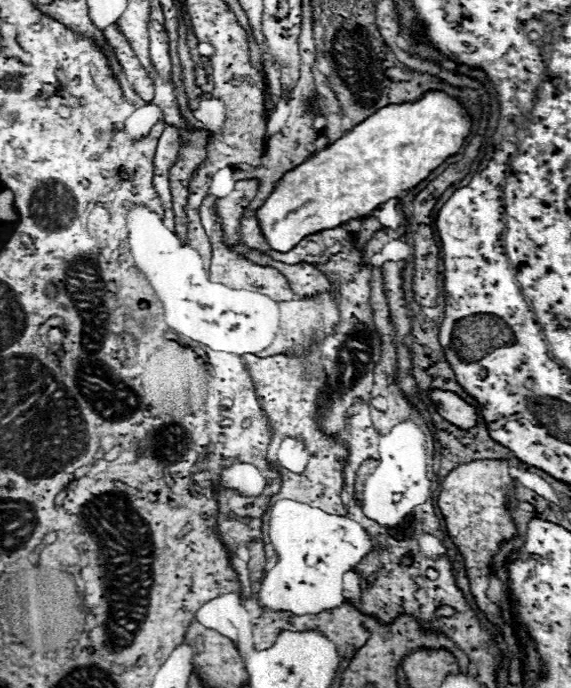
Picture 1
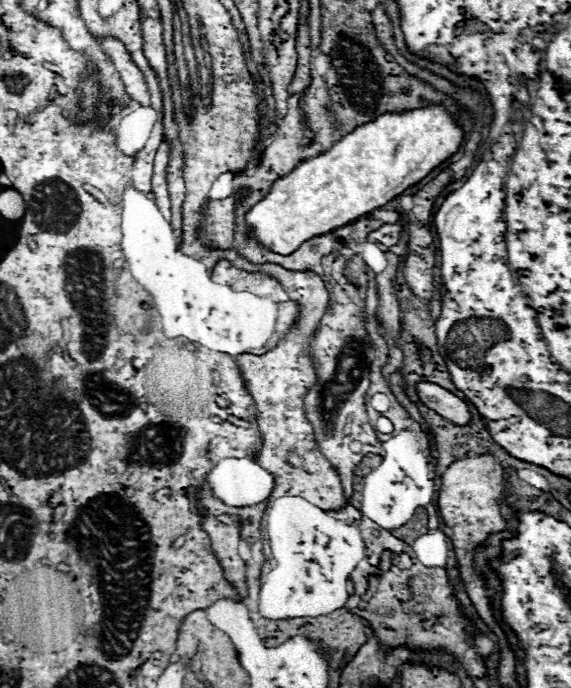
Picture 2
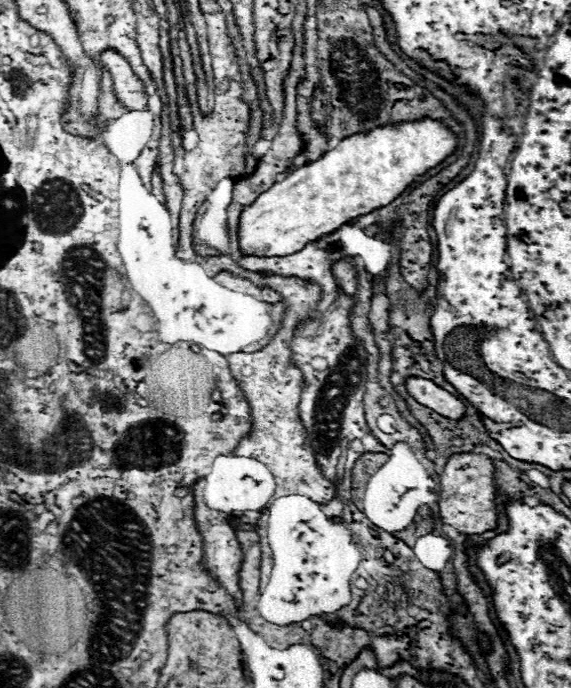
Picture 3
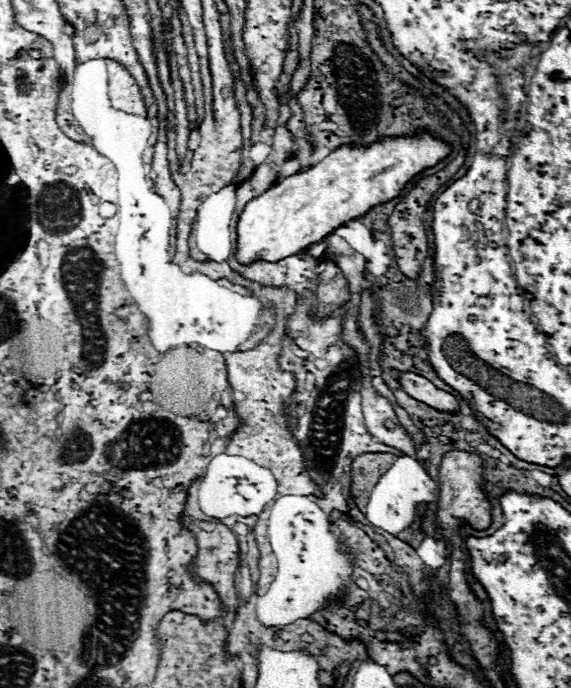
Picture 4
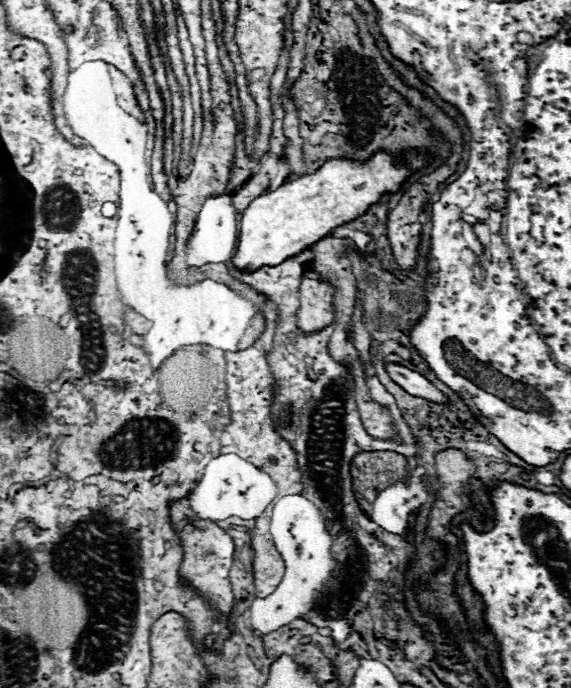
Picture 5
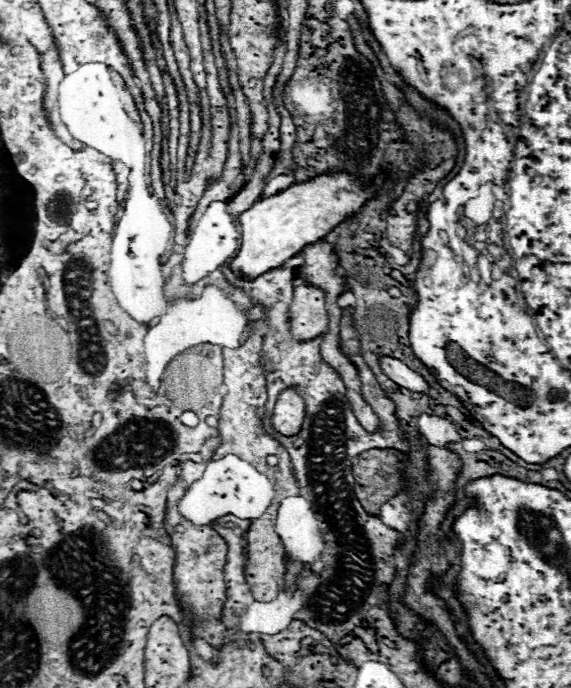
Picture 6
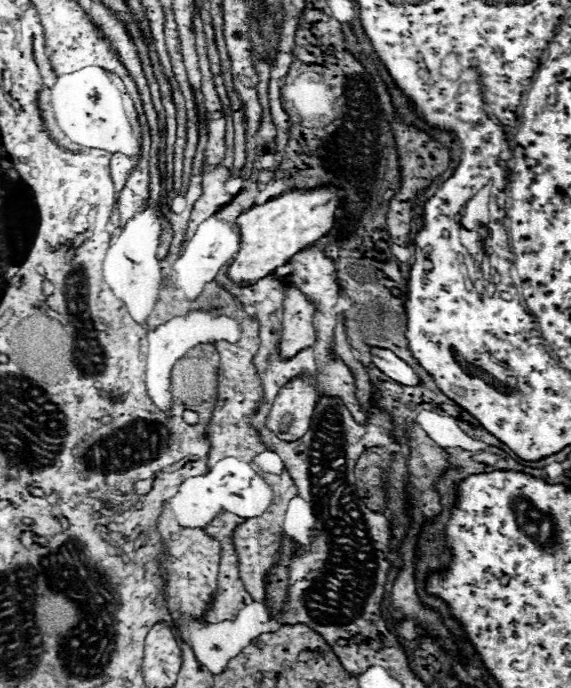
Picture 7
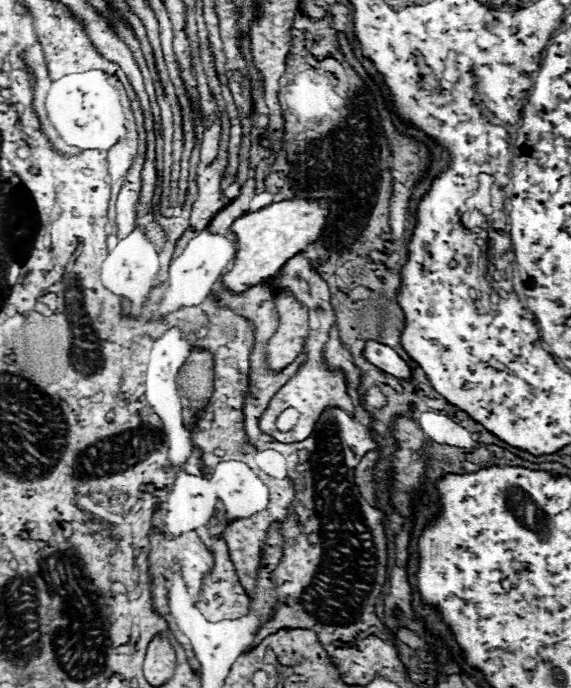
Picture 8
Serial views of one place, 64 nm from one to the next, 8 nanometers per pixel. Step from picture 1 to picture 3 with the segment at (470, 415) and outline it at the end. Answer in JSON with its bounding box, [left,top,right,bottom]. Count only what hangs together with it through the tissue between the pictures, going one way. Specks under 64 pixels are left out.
[406,378,466,420]

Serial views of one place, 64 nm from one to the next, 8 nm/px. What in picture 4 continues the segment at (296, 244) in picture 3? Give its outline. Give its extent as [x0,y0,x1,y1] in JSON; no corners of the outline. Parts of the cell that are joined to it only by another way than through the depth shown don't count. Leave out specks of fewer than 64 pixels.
[236,130,452,264]

